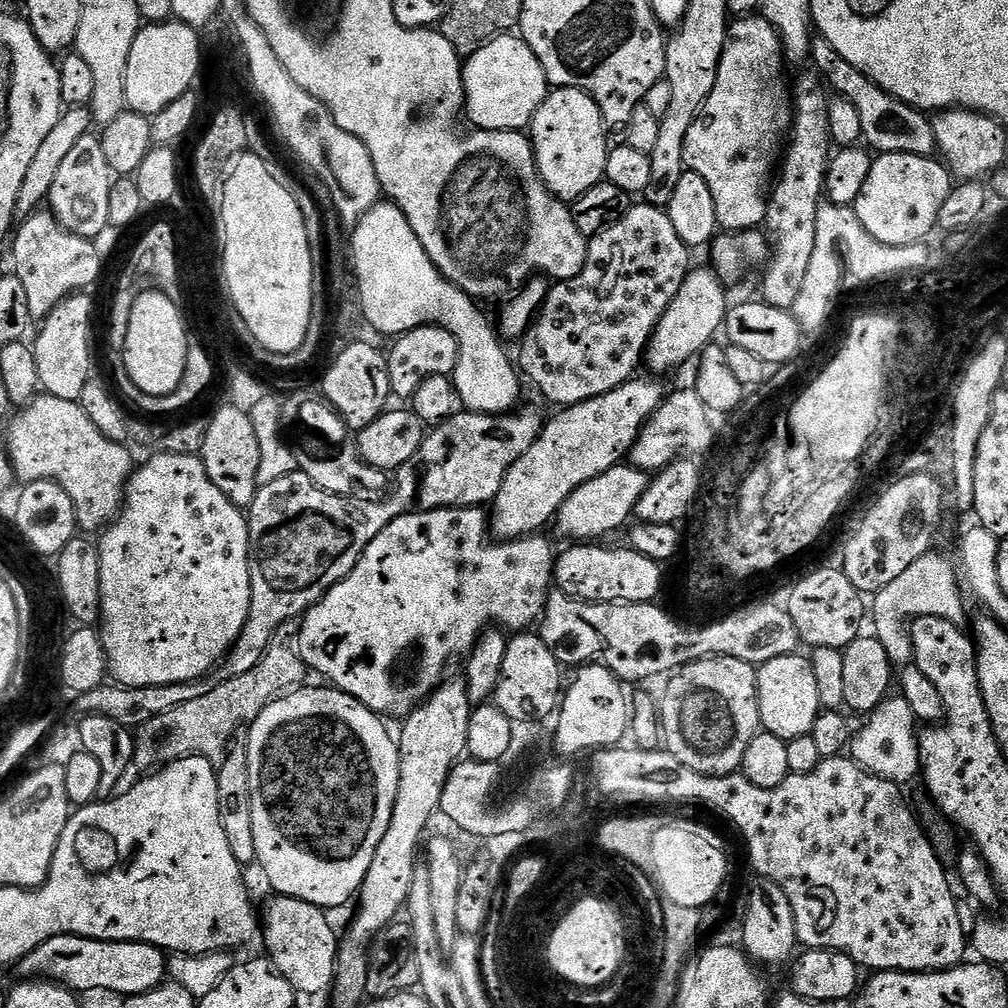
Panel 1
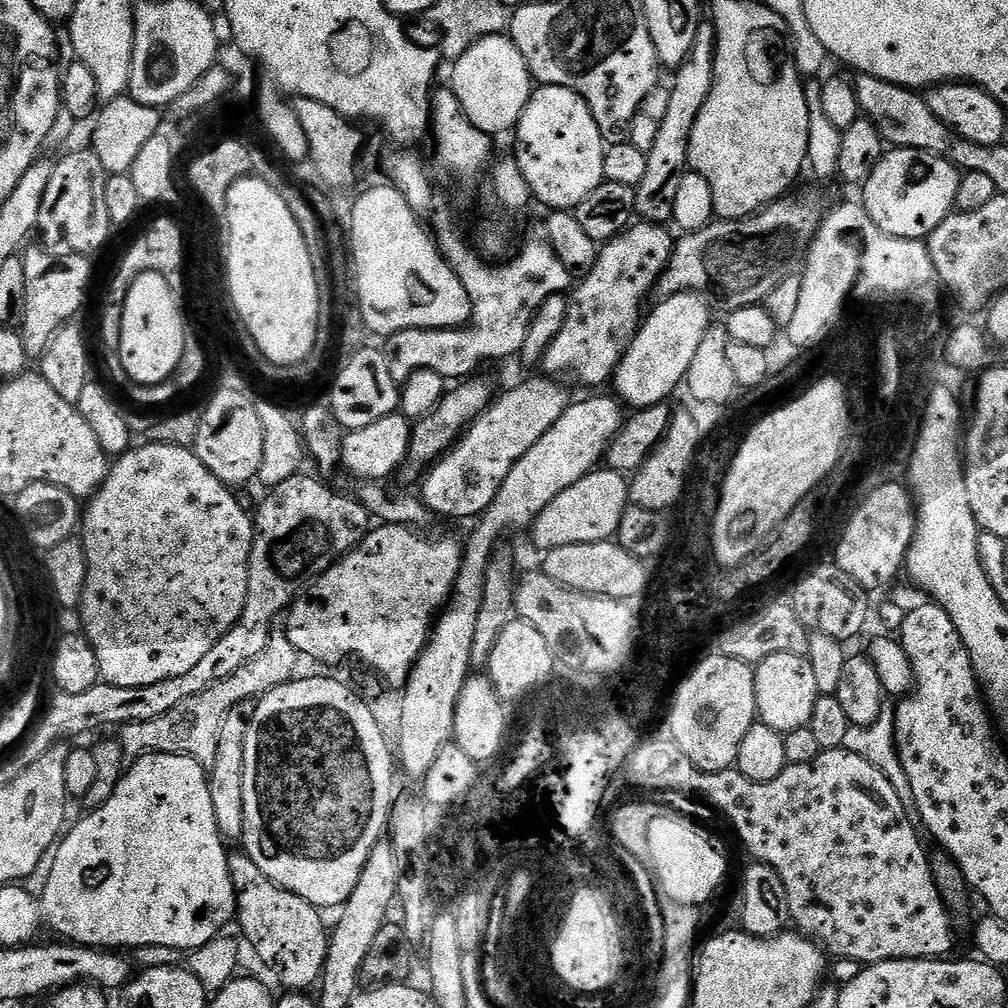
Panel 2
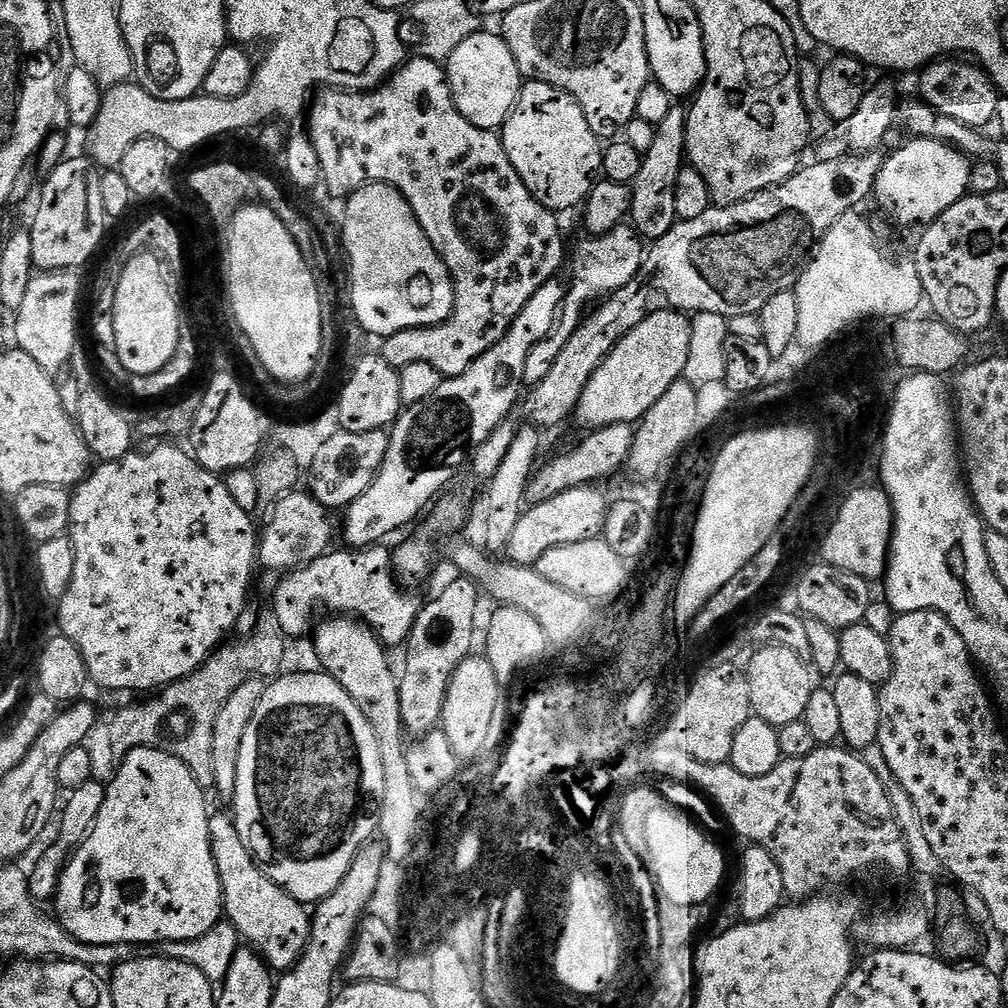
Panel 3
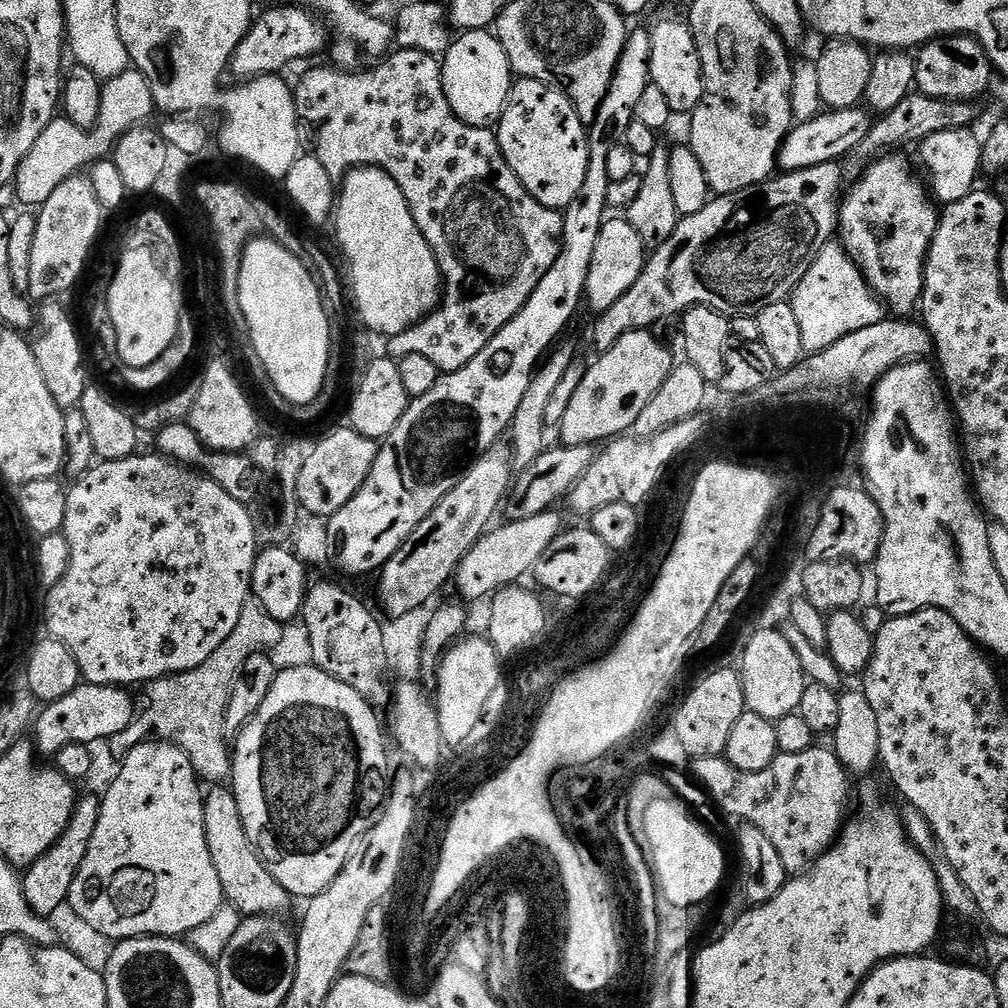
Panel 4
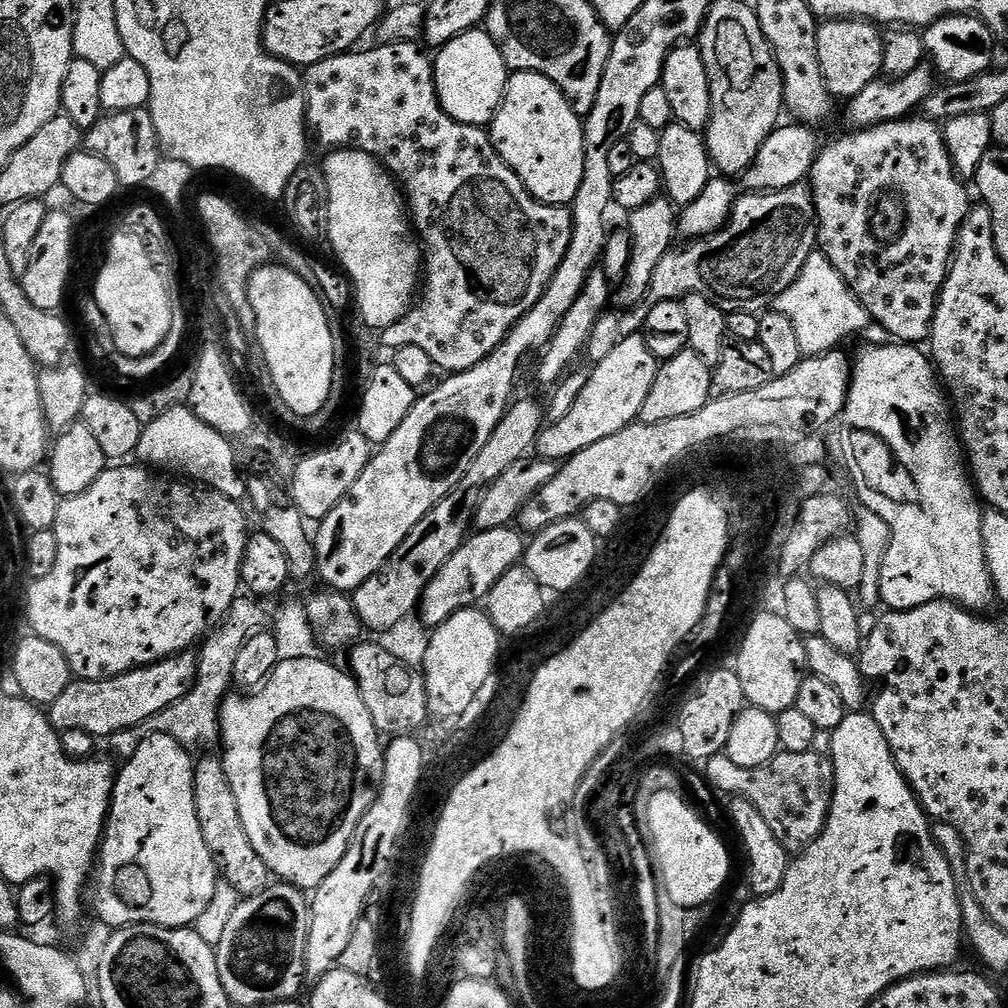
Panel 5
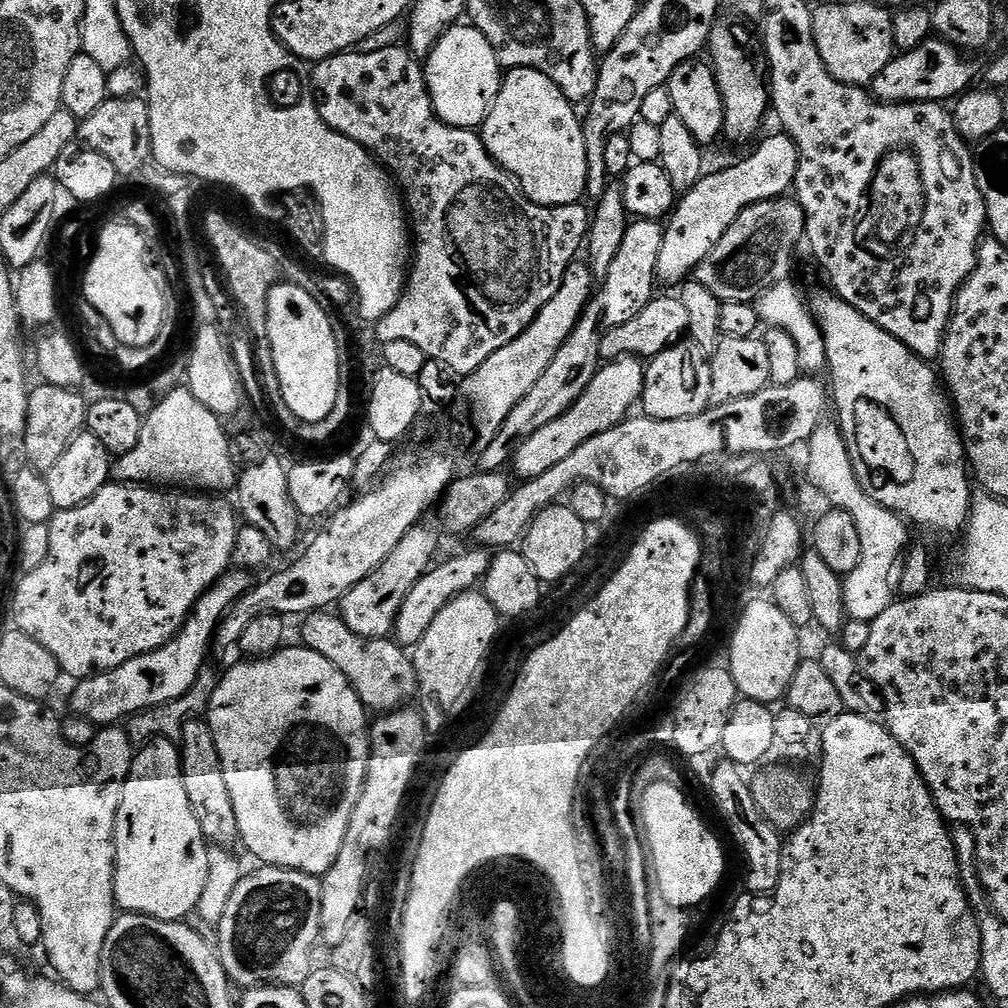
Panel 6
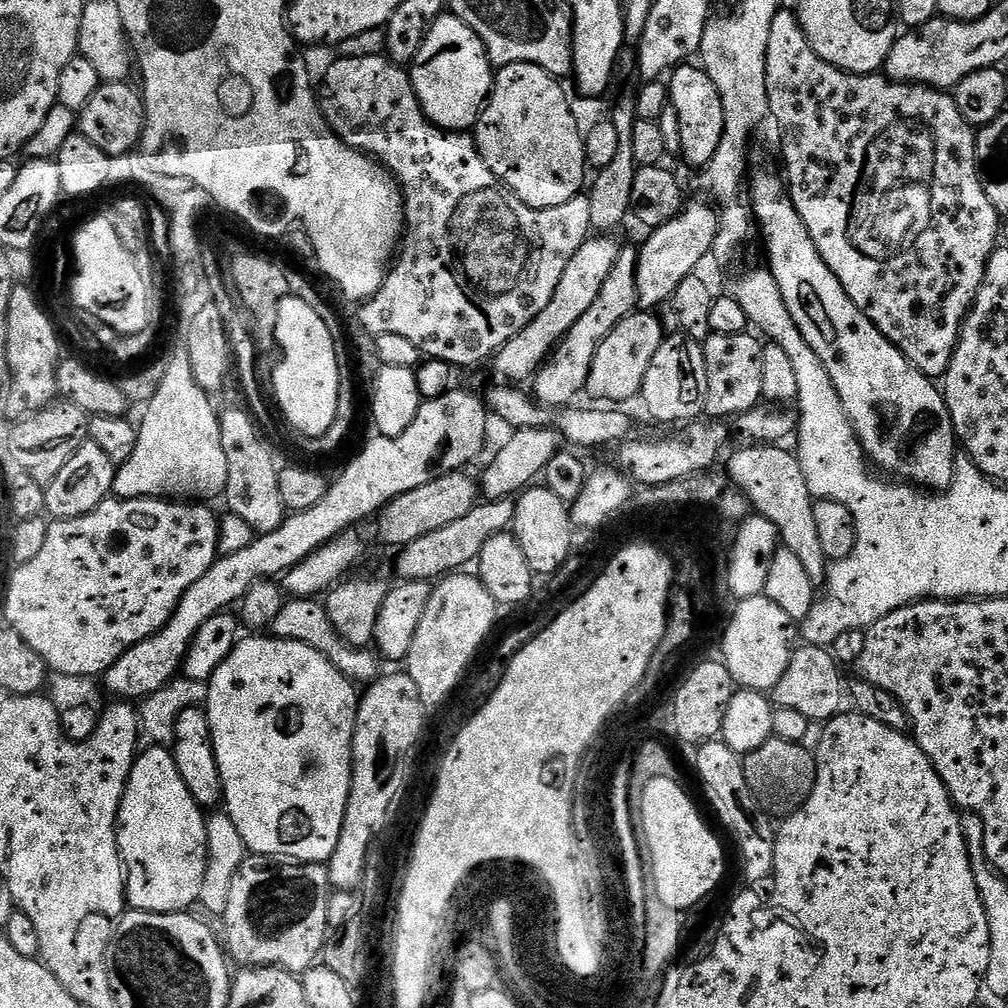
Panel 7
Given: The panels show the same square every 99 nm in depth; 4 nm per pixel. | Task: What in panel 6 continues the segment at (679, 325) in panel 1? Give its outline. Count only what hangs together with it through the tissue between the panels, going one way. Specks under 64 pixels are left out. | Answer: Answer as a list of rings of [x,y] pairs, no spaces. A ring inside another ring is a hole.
[[[620,355],[605,363],[590,382],[590,386],[586,386],[578,402],[574,402],[574,406],[570,406],[564,416],[554,418],[554,422],[546,422],[542,430],[530,434],[530,438],[518,444],[510,461],[510,468],[517,472],[517,477],[520,480],[538,478],[538,474],[551,470],[553,466],[558,466],[558,462],[570,458],[570,454],[574,454],[574,450],[578,450],[582,442],[624,422],[632,412],[631,408],[635,404],[637,407],[644,394],[645,365],[639,362],[641,363],[635,355]]]

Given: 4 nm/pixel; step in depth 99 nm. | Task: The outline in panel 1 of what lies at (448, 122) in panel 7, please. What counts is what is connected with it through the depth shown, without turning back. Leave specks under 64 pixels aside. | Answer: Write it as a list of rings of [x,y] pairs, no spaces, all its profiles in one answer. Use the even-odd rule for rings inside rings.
[[[519,35],[495,36],[463,61],[464,107],[466,116],[481,132],[514,132],[529,127],[550,85],[542,70],[542,62],[534,58],[534,50]]]

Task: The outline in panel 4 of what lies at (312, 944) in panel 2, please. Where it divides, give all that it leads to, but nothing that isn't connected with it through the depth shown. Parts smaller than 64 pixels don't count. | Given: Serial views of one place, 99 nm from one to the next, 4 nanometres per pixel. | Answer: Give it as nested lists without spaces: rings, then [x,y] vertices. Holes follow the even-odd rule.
[[[231,787],[207,789],[204,798],[204,829],[210,862],[214,862],[214,870],[218,870],[218,882],[222,882],[225,901],[234,905],[241,917],[280,916],[294,904],[293,897],[272,877],[250,842],[246,826],[242,826],[238,798],[232,793]]]

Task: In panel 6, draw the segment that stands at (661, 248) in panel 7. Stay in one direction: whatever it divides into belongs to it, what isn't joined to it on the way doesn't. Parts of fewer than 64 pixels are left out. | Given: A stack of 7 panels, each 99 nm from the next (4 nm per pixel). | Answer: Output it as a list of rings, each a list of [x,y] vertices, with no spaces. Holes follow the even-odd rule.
[[[777,134],[777,136],[766,137],[745,160],[740,160],[737,164],[722,169],[721,172],[709,171],[701,176],[693,188],[683,193],[682,202],[677,203],[670,219],[664,224],[662,250],[658,250],[657,281],[661,285],[673,284],[676,286],[689,279],[695,273],[696,267],[706,258],[706,254],[710,254],[710,250],[714,250],[714,246],[718,246],[718,242],[722,242],[722,234],[726,234],[726,230],[730,230],[730,226],[734,226],[734,222],[738,218],[738,214],[742,214],[742,210],[763,200],[778,200],[785,194],[791,193],[798,174],[799,157],[792,139],[783,134]]]

